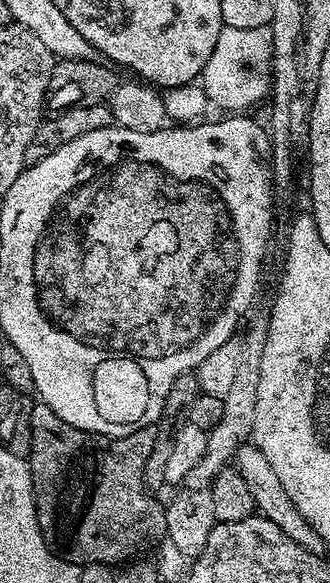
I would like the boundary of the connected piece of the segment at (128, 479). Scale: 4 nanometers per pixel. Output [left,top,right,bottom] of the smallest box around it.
[28,402,166,566]

